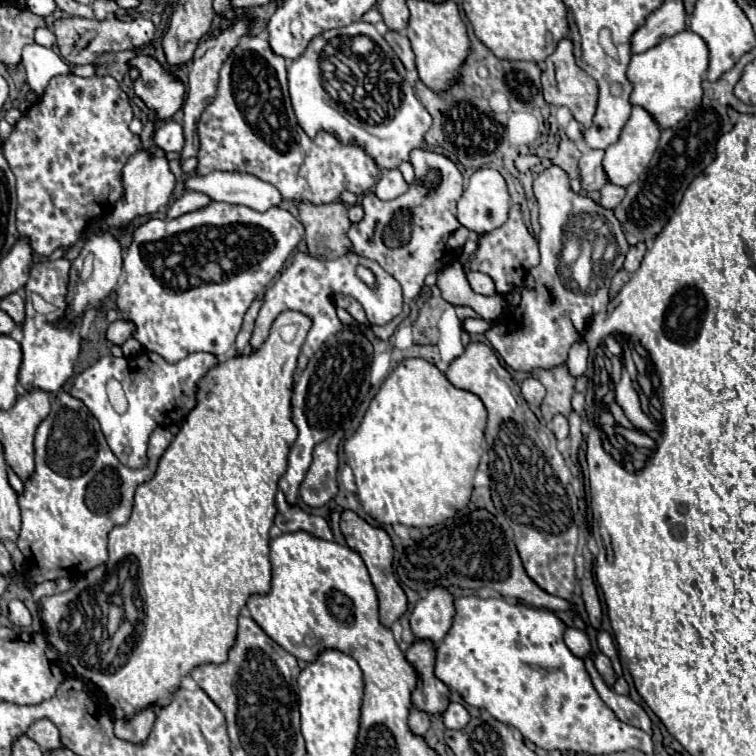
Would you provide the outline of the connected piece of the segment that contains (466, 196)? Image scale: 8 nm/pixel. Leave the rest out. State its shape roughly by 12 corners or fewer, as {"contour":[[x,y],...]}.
{"contour":[[499,171],[471,175],[457,219],[473,233],[507,221],[511,197]]}

